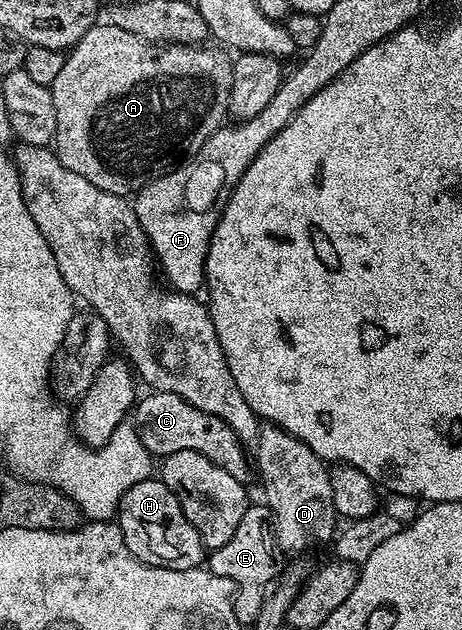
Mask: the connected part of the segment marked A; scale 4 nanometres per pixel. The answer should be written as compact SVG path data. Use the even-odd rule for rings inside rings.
M96 24L89 32L85 32L85 36L81 36L81 40L76 46L71 47L61 64L61 72L58 74L57 80L53 80L50 88L53 96L53 112L57 112L57 128L53 146L61 164L65 164L65 168L77 172L77 176L85 176L85 180L89 180L89 184L97 184L97 188L101 188L105 192L131 196L138 192L145 183L151 182L157 176L169 173L180 162L195 155L201 148L201 144L205 144L208 136L224 125L229 114L229 96L233 88L233 58L226 49L215 44L204 46L155 45L142 39L141 36L127 32L124 28L112 24L105 24L105 26Z

